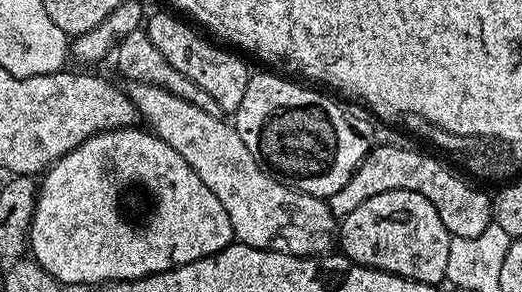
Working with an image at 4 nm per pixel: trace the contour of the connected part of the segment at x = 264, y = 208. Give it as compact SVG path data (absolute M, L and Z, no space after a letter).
M129 84L126 89L127 95L136 105L136 112L156 136L161 137L190 167L194 167L194 175L218 195L218 203L226 207L226 215L230 215L230 227L233 238L241 245L266 249L277 244L276 240L281 237L285 241L287 252L295 253L298 257L321 258L333 252L338 241L338 219L330 211L327 200L323 197L315 197L309 193L301 193L290 185L285 185L279 177L273 177L263 165L250 155L246 143L236 134L231 124L227 125L224 117L206 115L206 111L194 107L194 103L186 103L186 99L178 99L178 95L170 95L168 91L162 91L160 87L153 85Z

